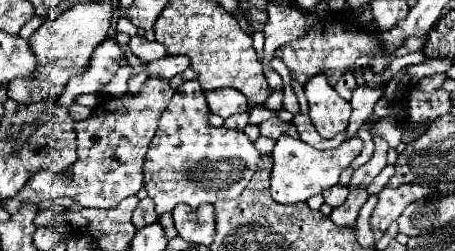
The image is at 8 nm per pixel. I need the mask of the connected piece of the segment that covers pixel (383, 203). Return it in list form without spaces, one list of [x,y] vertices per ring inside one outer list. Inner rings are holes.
[[[416,183],[400,185],[398,189],[384,187],[378,193],[378,205],[376,205],[376,209],[372,213],[372,219],[370,219],[372,227],[380,229],[380,231],[386,231],[390,227],[390,223],[396,221],[410,203],[428,196],[429,189],[422,185],[416,185]]]

